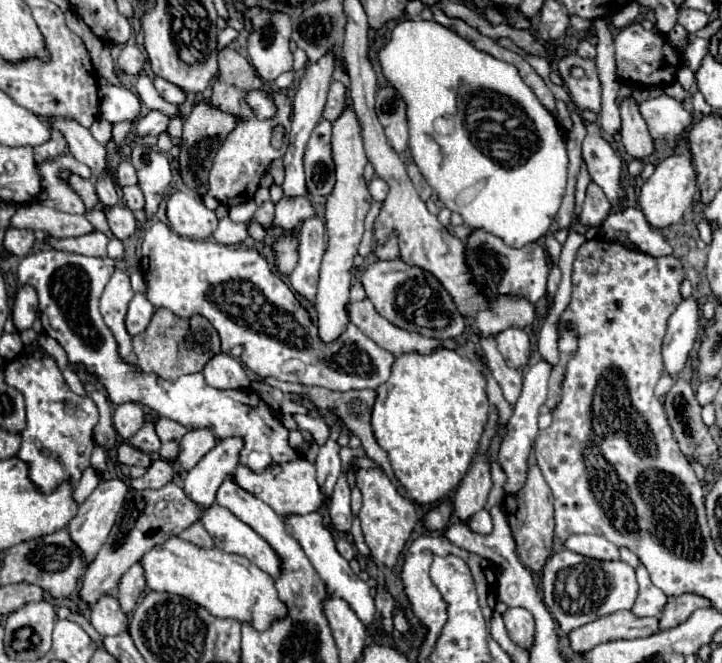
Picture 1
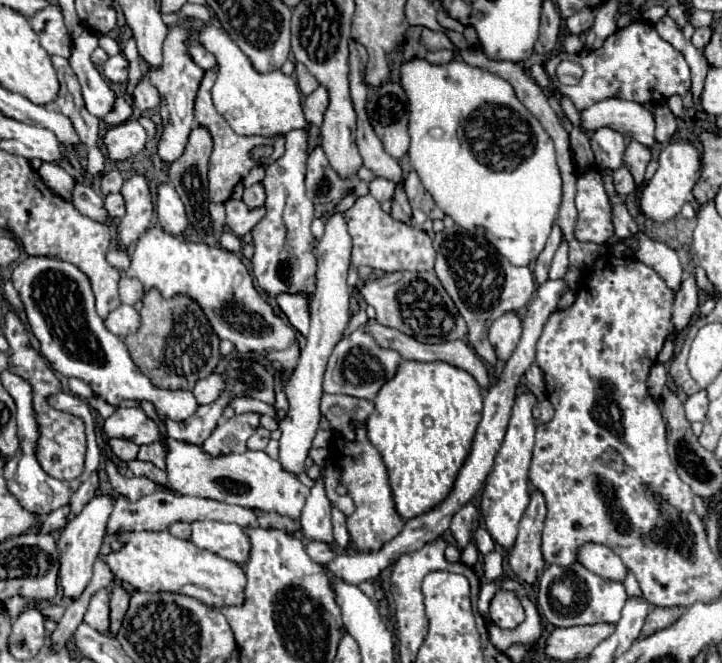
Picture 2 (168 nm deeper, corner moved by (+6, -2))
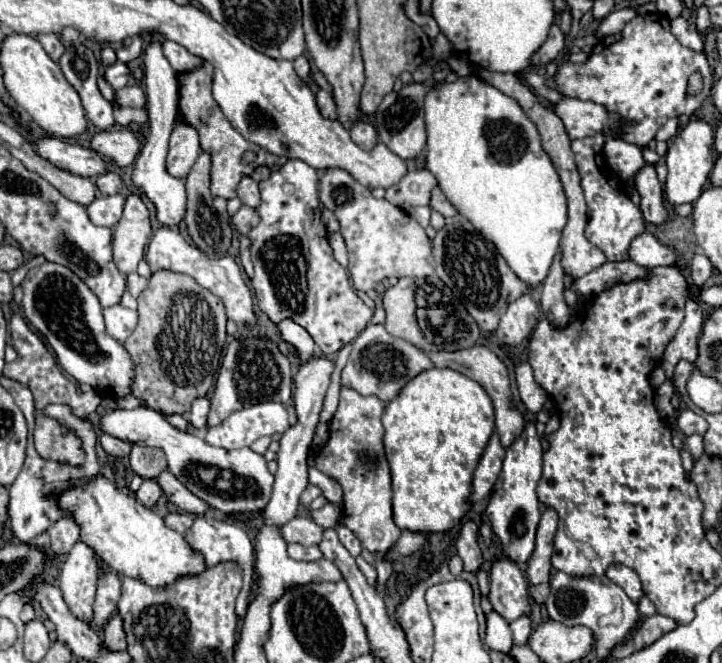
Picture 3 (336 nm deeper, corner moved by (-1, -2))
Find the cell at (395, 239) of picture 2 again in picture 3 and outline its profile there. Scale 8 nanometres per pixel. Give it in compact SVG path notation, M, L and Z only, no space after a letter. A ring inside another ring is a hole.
M340 168L324 170L318 190L320 202L332 210L340 222L340 232L348 248L352 280L358 290L368 292L382 278L390 276L426 278L434 272L432 242L426 236L424 228L406 212L392 206L388 200L374 198L366 186L356 182L346 170Z

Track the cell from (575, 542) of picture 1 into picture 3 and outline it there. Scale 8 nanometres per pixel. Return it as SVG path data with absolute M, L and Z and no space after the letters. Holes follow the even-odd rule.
M610 564L608 570L606 570L606 576L618 584L634 602L638 602L642 596L644 596L644 590L642 590L642 584L640 584L640 578L638 574L624 566L624 564Z

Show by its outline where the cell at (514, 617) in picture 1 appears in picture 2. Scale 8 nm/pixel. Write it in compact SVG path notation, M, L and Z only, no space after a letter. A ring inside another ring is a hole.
M499 588L491 600L489 616L493 624L497 624L503 630L513 630L525 620L525 610L521 602L517 602L515 594L509 594L509 590Z

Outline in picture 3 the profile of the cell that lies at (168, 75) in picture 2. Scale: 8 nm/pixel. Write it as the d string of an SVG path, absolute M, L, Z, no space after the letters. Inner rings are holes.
M178 114L172 136L170 136L168 158L166 158L168 172L176 178L186 178L198 154L200 154L198 132L182 118L182 114Z

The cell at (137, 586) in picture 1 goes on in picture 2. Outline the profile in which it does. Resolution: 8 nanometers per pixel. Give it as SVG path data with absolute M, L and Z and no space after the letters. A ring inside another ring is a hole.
M115 586L113 592L111 592L111 616L109 616L109 620L111 620L109 632L113 636L117 636L127 608L129 608L129 592L125 588L121 588L121 586Z

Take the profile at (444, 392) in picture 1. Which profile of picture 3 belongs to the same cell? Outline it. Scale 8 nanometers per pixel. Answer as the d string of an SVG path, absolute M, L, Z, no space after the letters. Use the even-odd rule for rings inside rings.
M430 368L430 370L424 370L420 372L416 378L412 378L402 390L400 394L390 400L384 408L384 414L382 414L382 424L384 424L384 452L386 452L386 458L388 458L388 464L390 464L390 472L392 472L392 490L394 494L394 522L400 530L420 530L420 532L446 532L450 528L454 528L462 516L468 512L470 506L466 506L468 502L468 496L470 496L470 484L472 484L472 472L484 452L484 446L488 444L492 432L494 432L494 406L492 406L492 400L490 396L486 394L486 390L474 382L472 378L456 372L456 370L450 370L450 368Z

